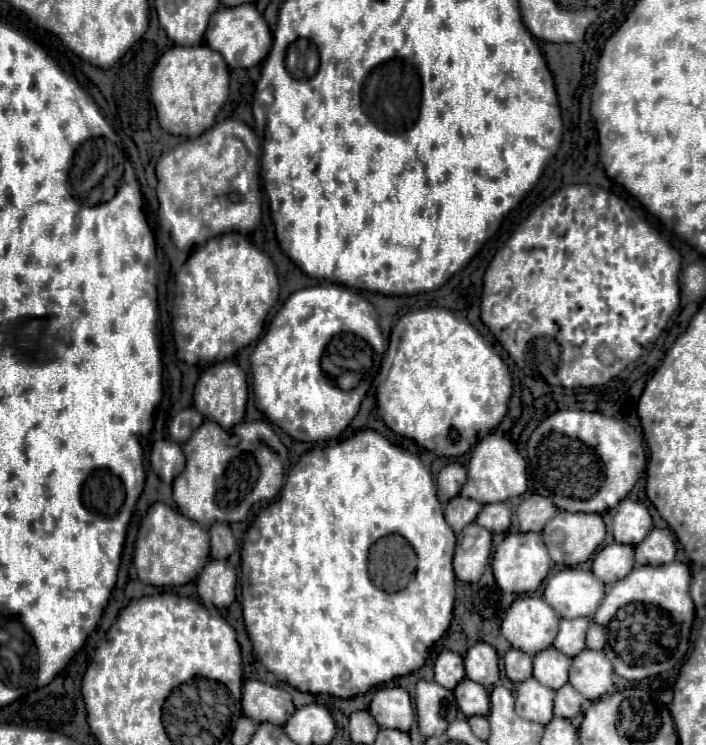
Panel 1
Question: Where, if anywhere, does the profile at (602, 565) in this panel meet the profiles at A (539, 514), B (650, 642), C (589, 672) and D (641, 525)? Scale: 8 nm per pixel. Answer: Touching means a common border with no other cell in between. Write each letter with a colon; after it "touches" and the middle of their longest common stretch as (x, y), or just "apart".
A: apart
B: touches (621, 579)
C: apart
D: touches (622, 543)

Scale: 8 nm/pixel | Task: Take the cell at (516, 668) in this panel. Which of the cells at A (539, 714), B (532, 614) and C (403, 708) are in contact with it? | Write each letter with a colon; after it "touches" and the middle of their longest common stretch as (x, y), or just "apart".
A: touches (524, 680)
B: touches (522, 651)
C: apart

